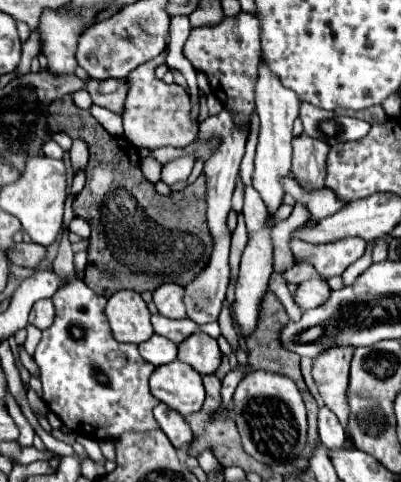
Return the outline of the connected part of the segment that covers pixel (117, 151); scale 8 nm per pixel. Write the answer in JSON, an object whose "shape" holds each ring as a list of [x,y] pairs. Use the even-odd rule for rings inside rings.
{"shape":[[[65,95],[53,105],[49,105],[49,129],[65,131],[73,139],[81,137],[89,145],[89,163],[87,163],[87,183],[83,191],[77,195],[73,209],[75,215],[85,219],[91,225],[91,237],[87,247],[87,271],[85,271],[85,283],[103,297],[111,297],[119,289],[133,289],[133,291],[155,291],[157,285],[163,283],[177,283],[181,287],[189,285],[205,265],[209,265],[211,251],[213,251],[213,239],[207,225],[207,177],[201,177],[191,185],[191,189],[185,189],[183,193],[171,193],[161,195],[155,189],[155,183],[147,181],[143,177],[141,165],[139,165],[139,153],[137,149],[125,141],[123,137],[113,137],[103,129],[103,125],[89,113],[89,109],[81,109],[73,103],[71,95]]]}

